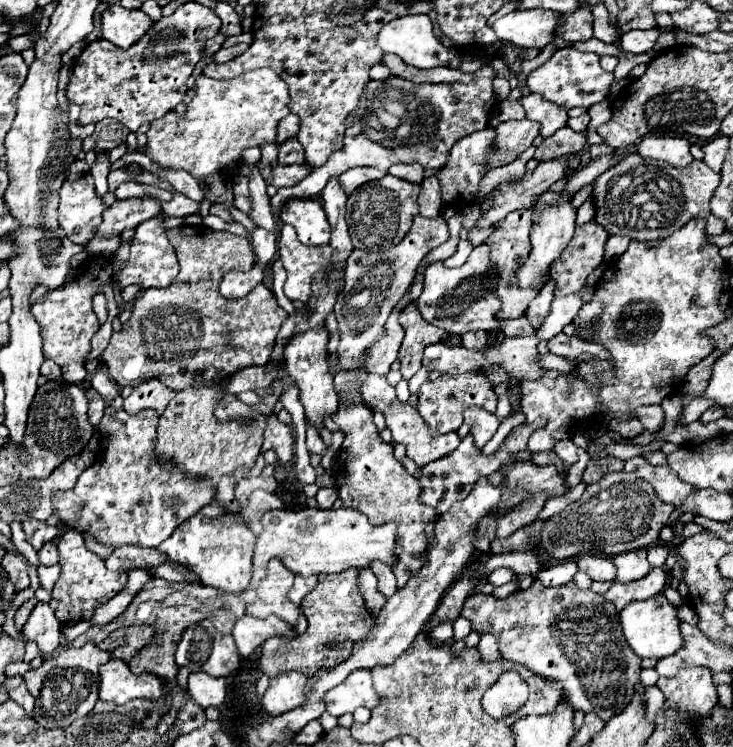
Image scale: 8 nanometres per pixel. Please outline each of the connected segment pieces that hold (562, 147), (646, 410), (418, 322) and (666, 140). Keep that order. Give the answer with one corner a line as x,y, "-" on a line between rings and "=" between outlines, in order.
563,127
555,131
551,137
543,139
543,143
537,147
535,159
549,161
549,159
571,155
571,153
579,153
587,143
585,133
587,131
573,131
571,127
=
641,405
631,415
635,415
643,423
643,427
653,433
665,423
665,413
659,405
=
407,305
407,309
399,315
399,323
405,329
405,339
399,349
399,361
401,361
401,375
403,379
411,379
419,367
421,367
421,357
423,349
427,345
439,343
443,337
443,329
427,323
415,305
=
649,135
649,137
639,141
637,153
643,155
643,157
667,161
669,165
673,165
677,169
683,169
693,161
693,157
689,153
689,141
683,139
683,137
655,137
655,135

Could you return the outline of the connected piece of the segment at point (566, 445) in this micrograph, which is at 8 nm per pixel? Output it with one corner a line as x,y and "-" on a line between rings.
563,439
563,441
557,441
553,451
557,453
557,457
569,467
573,463
577,463
577,445
571,441
571,439

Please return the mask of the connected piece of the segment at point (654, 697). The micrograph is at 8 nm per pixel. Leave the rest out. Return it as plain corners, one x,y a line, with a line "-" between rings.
648,686
644,687
644,689
646,697
645,714
647,720
655,724
657,713
663,706
665,698
657,686

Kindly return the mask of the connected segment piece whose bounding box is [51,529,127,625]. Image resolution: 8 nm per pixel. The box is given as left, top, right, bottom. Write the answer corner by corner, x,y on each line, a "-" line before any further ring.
67,529
61,537
59,537
59,565
61,565
61,575
53,587
51,593
51,605
55,609
55,617
67,625
67,623
79,623
79,621
87,621
93,617
95,607
99,607
101,603
105,603
107,599
111,599
115,593
119,593
125,583
127,583
127,573
123,573
123,569
119,571
109,571
105,567
105,561
99,559
95,553
91,553
85,543
83,543
83,535
79,531

